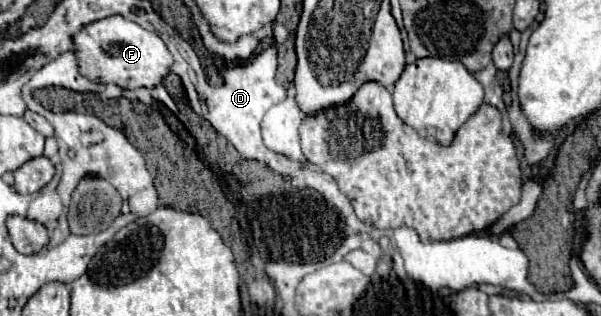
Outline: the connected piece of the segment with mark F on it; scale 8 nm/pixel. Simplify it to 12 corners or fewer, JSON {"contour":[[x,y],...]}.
{"contour":[[123,16],[73,42],[81,72],[125,90],[153,88],[173,56]]}

